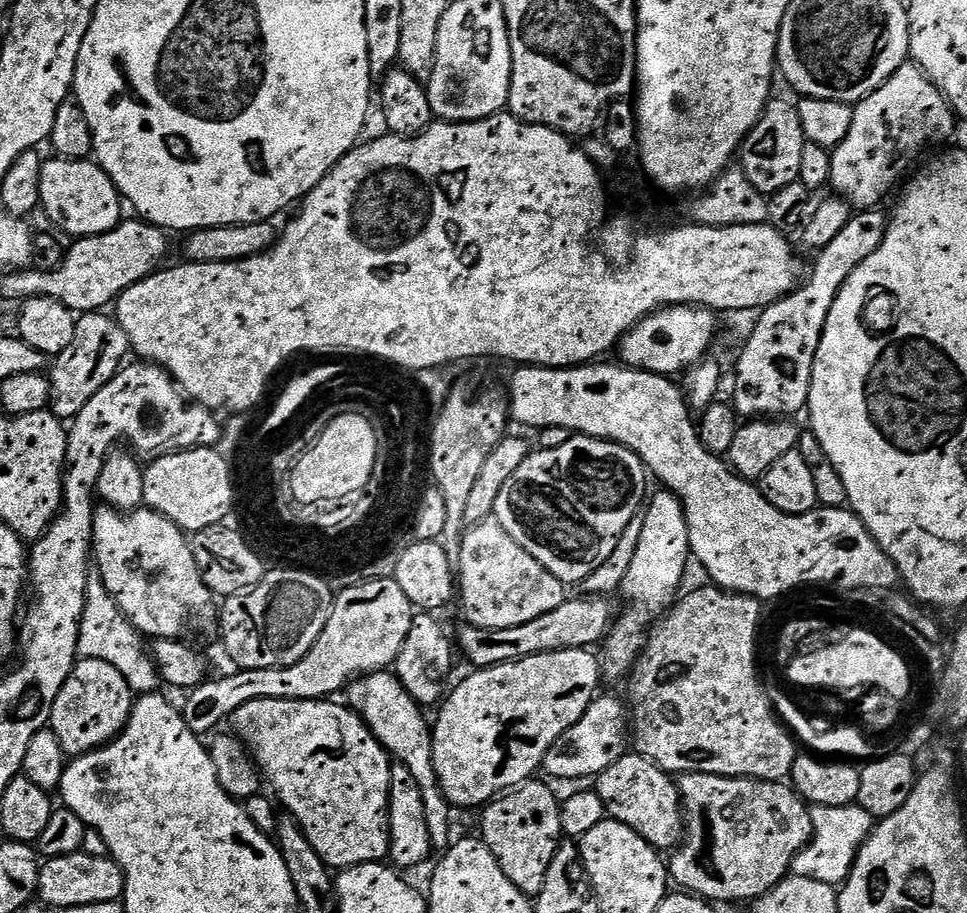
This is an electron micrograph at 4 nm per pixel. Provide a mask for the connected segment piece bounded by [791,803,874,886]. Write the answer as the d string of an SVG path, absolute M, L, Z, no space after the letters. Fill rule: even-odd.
M847 804L832 809L830 806L815 806L811 809L812 814L812 838L808 845L803 848L794 858L791 875L802 878L814 878L814 882L826 882L833 886L840 886L847 881L852 873L852 867L856 861L856 853L864 844L865 840L872 835L874 827L873 817L862 814L859 804ZM828 816L836 816L836 820L844 829L840 832L840 844L827 836L828 828L824 823Z

